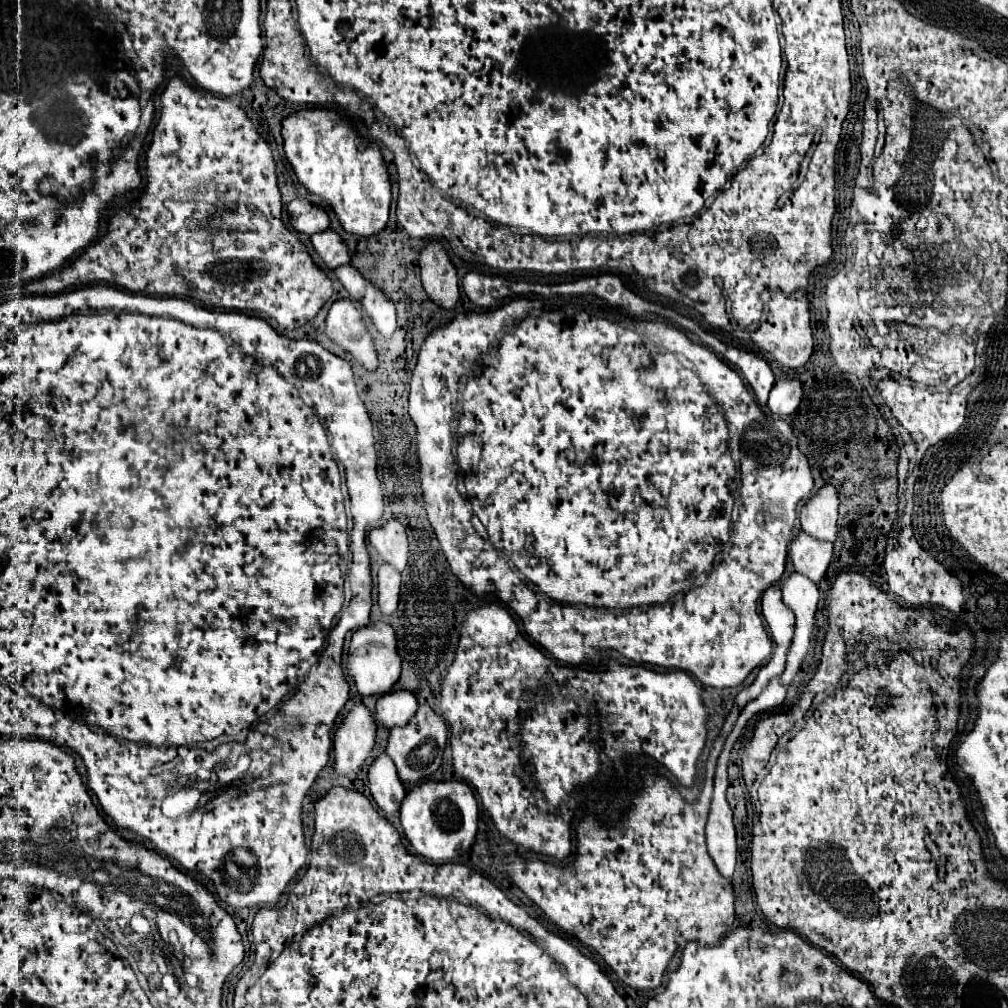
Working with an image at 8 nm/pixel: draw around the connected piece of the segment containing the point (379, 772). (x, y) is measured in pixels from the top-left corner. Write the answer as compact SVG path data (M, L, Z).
M382 752L368 766L368 786L370 786L374 802L378 804L382 812L394 814L400 810L406 788L404 784L400 784L396 766L392 764L392 758L386 752Z

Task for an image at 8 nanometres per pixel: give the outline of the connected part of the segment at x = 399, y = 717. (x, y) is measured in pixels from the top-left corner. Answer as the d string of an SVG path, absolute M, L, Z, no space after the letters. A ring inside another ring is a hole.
M392 690L378 698L376 702L376 722L380 726L404 726L414 716L418 708L416 696L408 690Z

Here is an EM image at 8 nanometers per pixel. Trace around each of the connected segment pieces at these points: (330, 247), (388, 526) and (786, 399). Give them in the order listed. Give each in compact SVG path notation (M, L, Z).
M328 228L324 232L318 232L310 240L312 240L314 250L320 254L320 258L328 264L328 268L334 270L334 268L350 262L348 246L346 246L346 242L342 240L342 236L338 232Z
M390 518L384 526L370 530L368 540L384 562L392 564L400 572L404 570L408 560L408 538L406 528L396 518Z
M780 378L768 398L768 408L776 416L792 414L802 400L802 384L798 378Z

